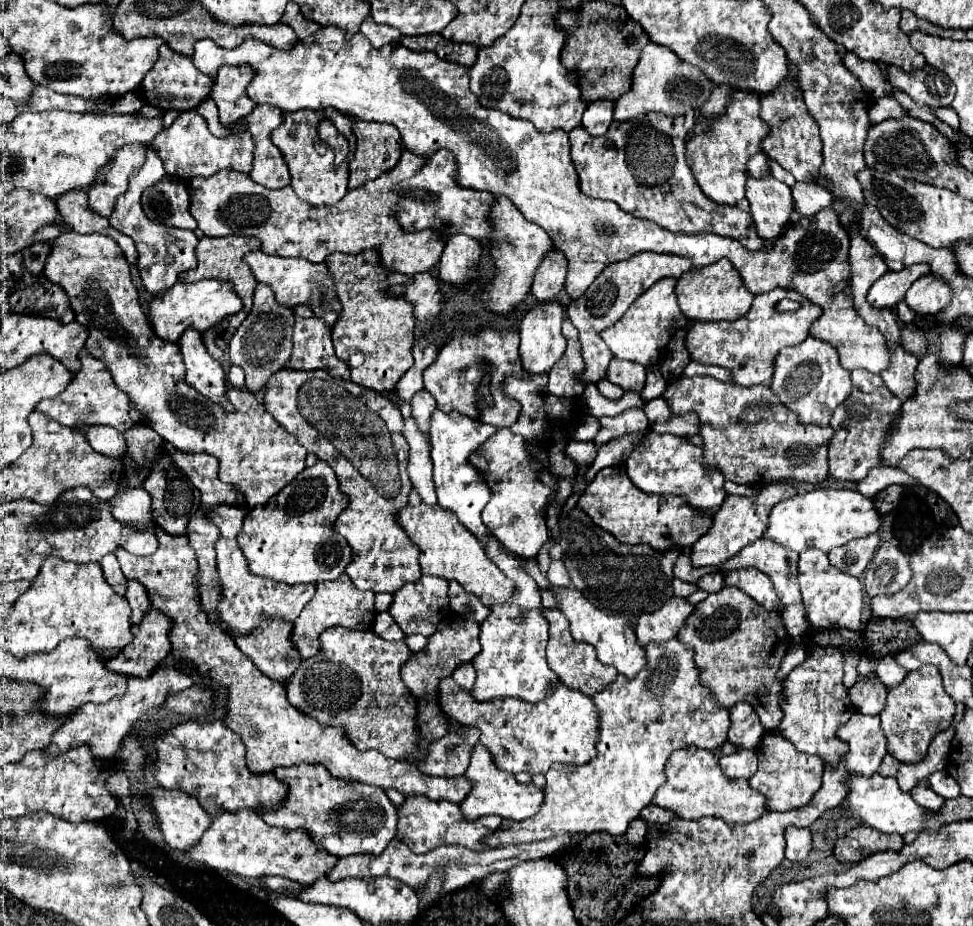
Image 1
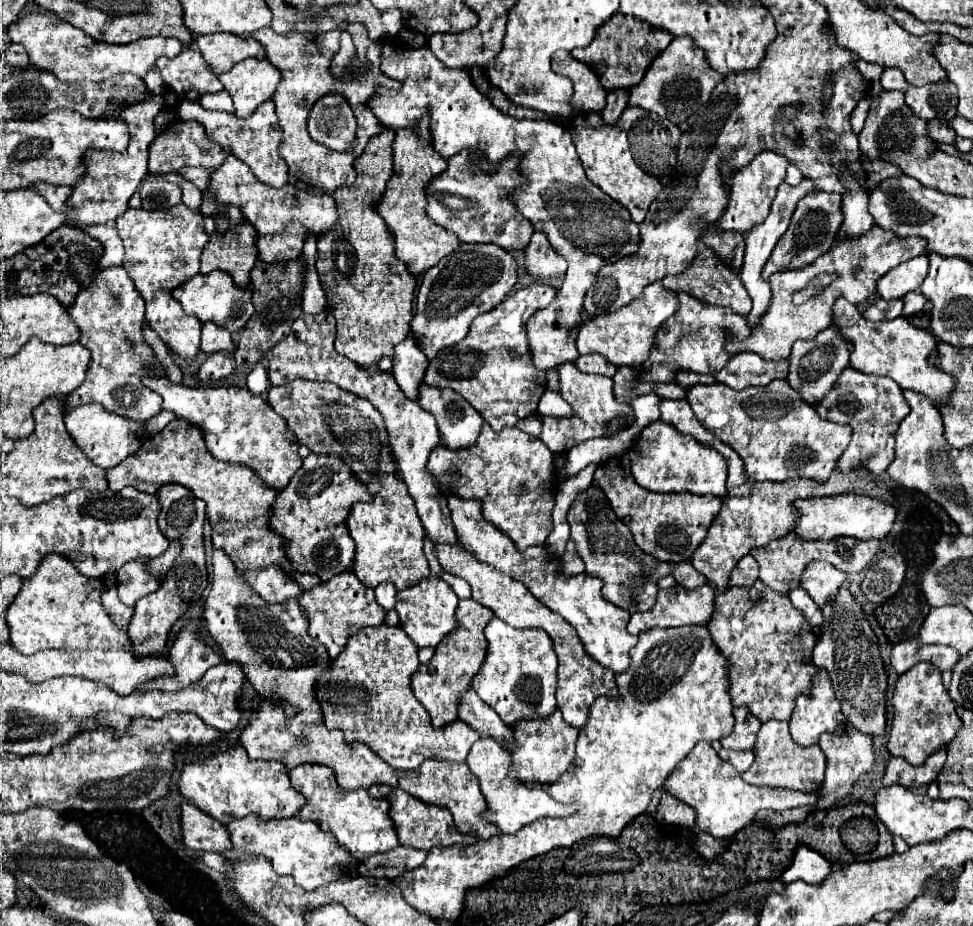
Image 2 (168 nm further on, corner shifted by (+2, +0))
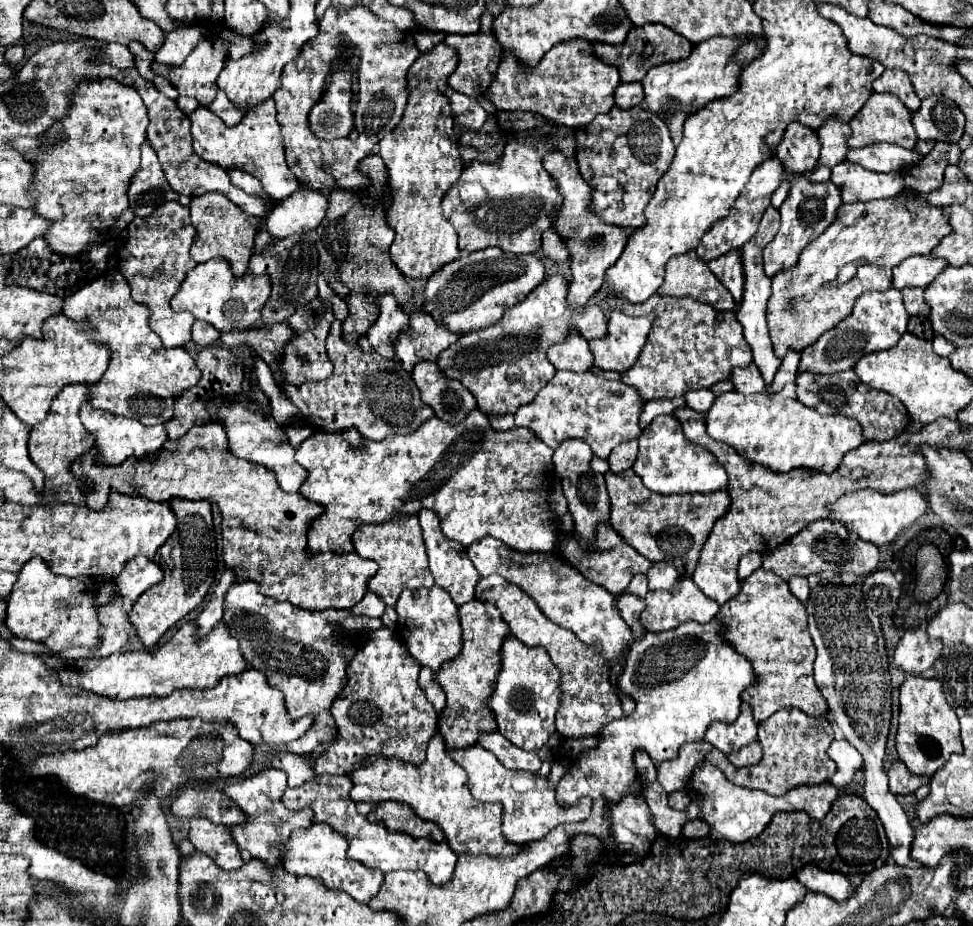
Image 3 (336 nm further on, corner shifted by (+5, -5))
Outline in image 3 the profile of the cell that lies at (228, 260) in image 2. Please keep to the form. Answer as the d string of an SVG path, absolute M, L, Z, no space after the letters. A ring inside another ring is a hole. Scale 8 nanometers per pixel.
M210 191L200 197L192 197L192 225L196 227L198 235L194 239L194 245L190 249L190 255L196 263L204 263L208 259L226 259L230 263L230 269L236 277L244 275L248 269L248 261L252 255L254 235L258 231L260 217L246 215L238 205L228 201L218 191Z

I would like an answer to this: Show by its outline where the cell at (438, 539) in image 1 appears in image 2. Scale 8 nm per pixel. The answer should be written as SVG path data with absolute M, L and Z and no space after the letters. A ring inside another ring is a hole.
M461 544L457 546L435 546L441 568L451 572L453 576L459 576L469 582L473 590L475 602L491 608L497 618L507 622L515 628L541 628L549 634L553 640L555 654L559 658L557 668L557 708L563 714L563 720L575 728L583 728L589 718L589 708L599 696L607 698L619 698L619 690L615 686L615 672L599 666L583 648L583 642L579 640L577 632L555 612L551 612L547 606L543 606L521 582L515 582L513 578L507 578L507 574L499 574L489 564L479 562L469 550L463 550Z

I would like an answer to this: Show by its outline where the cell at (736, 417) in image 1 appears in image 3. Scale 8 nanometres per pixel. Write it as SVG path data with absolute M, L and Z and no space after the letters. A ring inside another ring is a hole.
M736 391L722 393L706 413L706 429L712 439L728 443L748 461L760 463L776 473L788 473L796 467L814 471L836 471L846 451L862 443L862 427L856 419L842 415L824 417L818 411L802 405L798 399L782 397L780 393L744 397Z

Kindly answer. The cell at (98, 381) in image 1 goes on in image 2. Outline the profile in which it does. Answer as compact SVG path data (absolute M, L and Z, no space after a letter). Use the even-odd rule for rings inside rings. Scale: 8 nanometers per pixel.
M123 266L101 268L99 274L95 276L95 280L77 294L75 302L67 308L67 314L69 314L71 322L75 322L75 326L81 330L79 342L83 342L83 346L87 346L91 350L91 366L89 366L87 378L77 390L73 390L67 396L67 410L71 410L71 406L79 406L85 402L99 402L99 404L107 406L107 410L111 410L113 414L119 414L123 418L135 418L139 422L145 422L145 420L157 416L161 412L163 398L159 398L159 394L149 390L147 386L143 386L141 380L143 380L143 376L167 376L167 370L143 336L145 302L139 296L139 292L135 290L135 284L123 270Z

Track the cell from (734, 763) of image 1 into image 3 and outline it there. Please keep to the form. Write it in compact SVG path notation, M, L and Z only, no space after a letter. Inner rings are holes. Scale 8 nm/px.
M754 741L754 743L750 743L748 747L742 747L740 751L728 755L728 759L730 759L730 763L732 763L734 767L754 765L754 763L760 761L760 757L762 757L762 747L760 747L758 741Z

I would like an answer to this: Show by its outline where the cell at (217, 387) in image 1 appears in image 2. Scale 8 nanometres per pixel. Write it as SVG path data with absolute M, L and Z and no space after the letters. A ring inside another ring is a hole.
M183 202L171 210L145 210L129 208L119 220L117 230L125 246L123 268L129 278L135 282L137 292L147 304L147 322L167 344L167 348L179 358L193 360L199 352L201 322L195 316L187 316L179 302L173 300L171 292L183 282L199 274L199 254L209 242L209 236L203 228L203 216L199 210L187 208Z

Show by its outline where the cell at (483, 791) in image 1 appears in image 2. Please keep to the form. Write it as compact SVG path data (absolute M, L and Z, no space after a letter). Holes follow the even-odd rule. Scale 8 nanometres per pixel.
M481 736L473 748L467 754L467 766L471 768L471 772L477 776L479 780L479 788L485 796L485 800L489 802L489 810L485 814L485 818L489 822L495 822L495 826L499 826L499 830L503 834L515 834L517 830L521 830L523 826L539 820L539 818L547 818L547 816L559 816L565 818L569 814L575 814L579 810L577 804L559 804L555 800L549 798L549 794L541 788L527 788L523 782L519 782L517 778L509 776L509 768L511 768L511 754L499 746L495 740Z

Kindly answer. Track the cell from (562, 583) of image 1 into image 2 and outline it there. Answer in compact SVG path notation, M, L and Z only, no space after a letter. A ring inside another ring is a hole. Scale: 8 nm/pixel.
M565 552L561 558L561 568L565 574L581 574L585 570L585 564L575 552Z

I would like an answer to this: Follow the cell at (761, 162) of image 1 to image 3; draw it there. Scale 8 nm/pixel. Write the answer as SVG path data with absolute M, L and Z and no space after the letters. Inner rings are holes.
M772 157L772 159L764 161L762 165L758 165L754 169L750 181L746 183L746 187L742 189L740 197L736 199L736 203L732 207L732 213L728 217L720 219L718 223L714 223L710 227L710 231L706 231L704 237L700 239L698 249L696 249L696 253L700 255L700 259L712 261L712 259L716 259L716 257L720 257L720 255L724 255L724 253L728 253L732 249L740 249L746 241L750 241L754 237L754 233L758 231L760 219L762 219L766 207L770 205L770 199L772 199L776 187L780 187L780 183L782 183L780 175L784 175L784 165L780 163L778 157Z

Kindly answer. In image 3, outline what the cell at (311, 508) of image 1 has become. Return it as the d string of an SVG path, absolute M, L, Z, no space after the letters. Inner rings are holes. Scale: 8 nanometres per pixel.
M474 409L462 423L444 423L440 421L438 417L432 417L428 419L424 425L420 425L418 431L414 433L408 433L408 435L390 435L386 437L384 441L370 441L366 437L362 437L358 433L358 429L348 429L348 431L340 431L340 433L324 433L324 431L316 431L314 435L310 435L296 451L296 461L308 471L308 479L302 483L300 487L300 495L302 497L308 497L310 501L322 505L322 515L318 515L312 523L310 523L310 529L308 529L308 555L316 555L316 553L324 553L324 551L332 551L332 553L350 553L354 551L352 547L352 533L364 525L364 523L384 523L388 519L394 517L394 513L400 513L400 515L406 515L406 513L418 513L420 509L428 507L432 511L436 511L436 515L440 517L440 523L442 523L442 531L448 539L452 541L458 541L462 545L470 545L470 543L476 543L480 541L482 537L490 535L490 537L496 537L500 539L504 545L516 549L516 551L522 551L522 553L540 553L540 551L552 551L554 543L556 543L556 535L558 535L558 517L556 513L552 511L552 507L548 507L548 491L552 489L552 483L554 483L554 467L552 467L552 449L548 449L532 431L524 429L524 427L514 427L514 429L508 429L508 431L496 431L492 429L488 417ZM352 447L364 447L366 451L364 453L356 453L352 451Z

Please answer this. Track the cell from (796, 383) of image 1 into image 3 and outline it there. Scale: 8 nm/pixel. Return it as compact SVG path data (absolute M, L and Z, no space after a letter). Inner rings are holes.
M894 287L882 293L864 293L856 305L852 315L848 315L842 323L826 331L814 345L808 345L802 351L798 371L812 371L816 375L832 375L846 369L852 369L854 363L872 351L884 351L898 343L898 339L907 331L910 315L904 309L902 293Z

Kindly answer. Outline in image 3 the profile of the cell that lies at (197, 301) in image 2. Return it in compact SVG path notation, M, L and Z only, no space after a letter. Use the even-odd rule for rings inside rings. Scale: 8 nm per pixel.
M210 259L188 271L180 291L172 299L172 309L190 311L196 319L208 321L222 333L246 331L260 319L260 309L264 307L268 297L270 297L270 279L266 275L256 277L246 273L246 277L238 279L232 275L228 261Z

